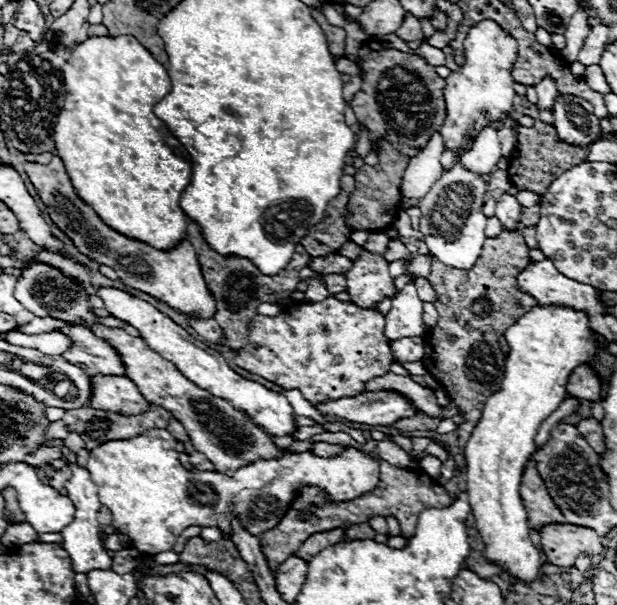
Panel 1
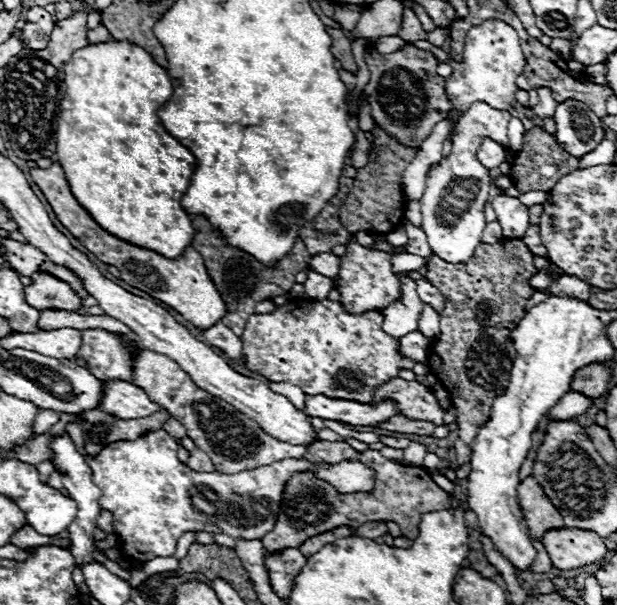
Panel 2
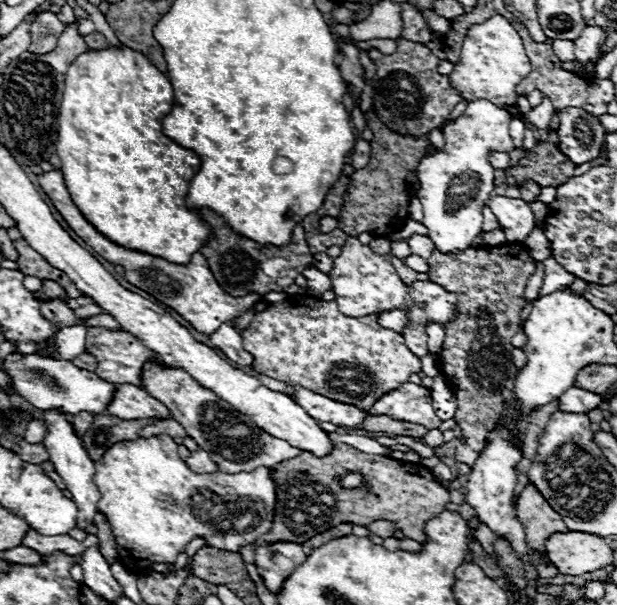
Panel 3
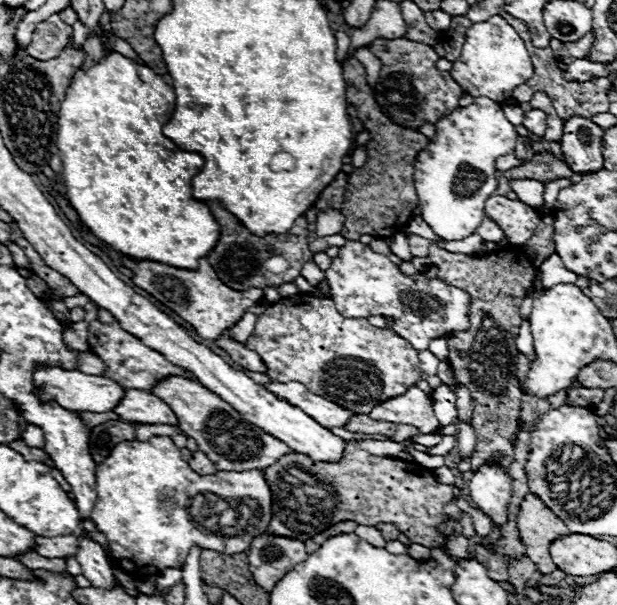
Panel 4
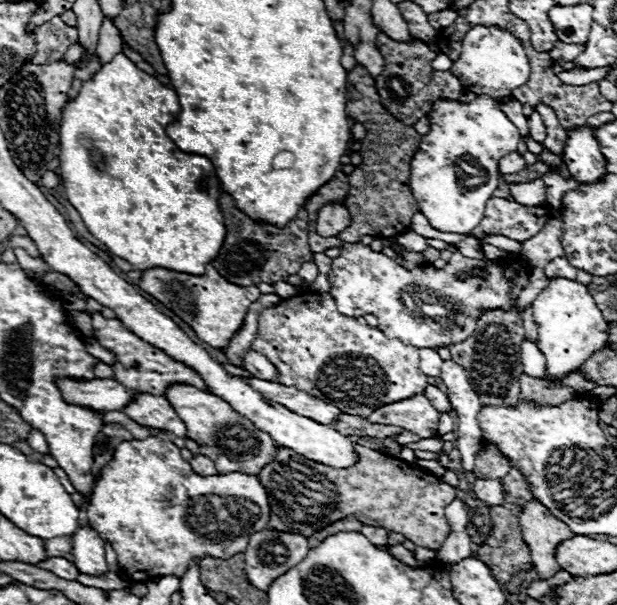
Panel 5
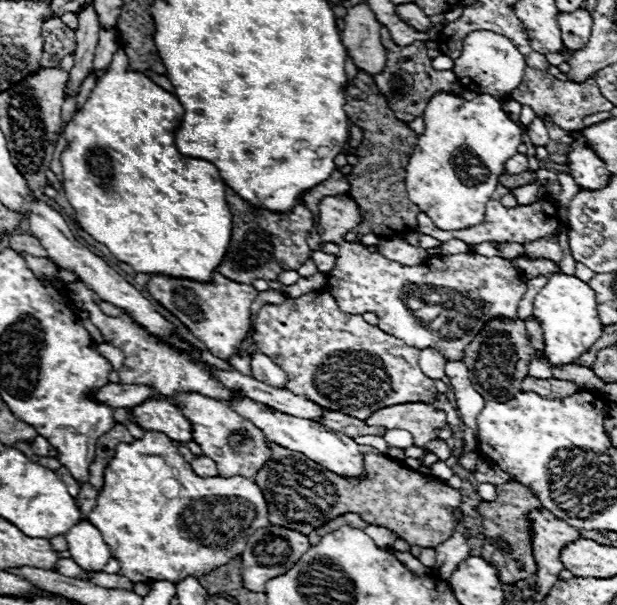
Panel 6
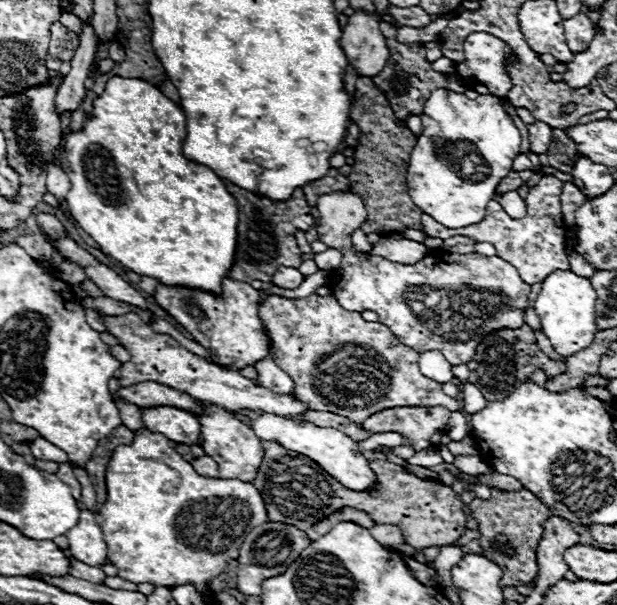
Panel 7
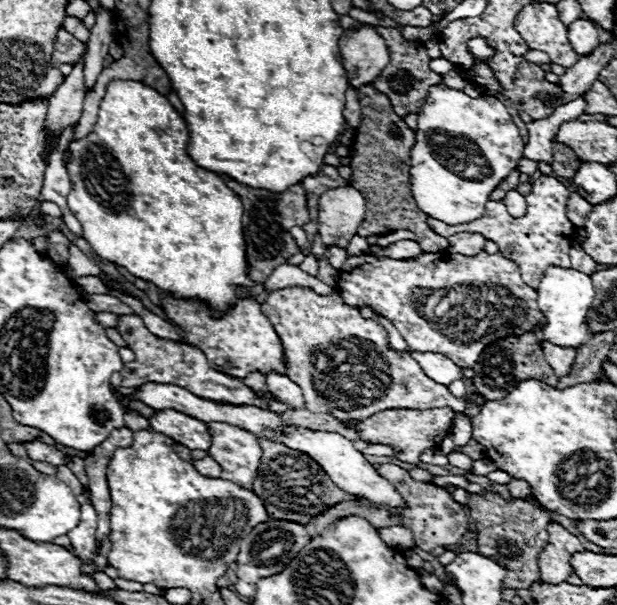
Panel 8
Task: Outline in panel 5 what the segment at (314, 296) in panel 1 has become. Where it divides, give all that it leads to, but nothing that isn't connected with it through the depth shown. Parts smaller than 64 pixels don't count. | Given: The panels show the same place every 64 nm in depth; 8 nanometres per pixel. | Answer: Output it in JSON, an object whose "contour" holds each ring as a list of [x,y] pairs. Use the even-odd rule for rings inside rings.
{"contour":[[[306,262],[306,264],[300,268],[298,276],[300,276],[302,280],[306,280],[308,284],[312,284],[312,282],[316,280],[316,276],[318,276],[318,266],[316,266],[314,262]]]}

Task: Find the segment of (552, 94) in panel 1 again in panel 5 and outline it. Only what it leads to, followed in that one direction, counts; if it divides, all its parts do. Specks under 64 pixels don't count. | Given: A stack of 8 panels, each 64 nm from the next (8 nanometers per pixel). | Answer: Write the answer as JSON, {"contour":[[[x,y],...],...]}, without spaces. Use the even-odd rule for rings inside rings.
{"contour":[[[534,110],[530,116],[528,116],[528,132],[534,140],[538,140],[542,144],[542,140],[546,138],[546,128],[544,128],[544,122],[542,122],[542,116]]]}

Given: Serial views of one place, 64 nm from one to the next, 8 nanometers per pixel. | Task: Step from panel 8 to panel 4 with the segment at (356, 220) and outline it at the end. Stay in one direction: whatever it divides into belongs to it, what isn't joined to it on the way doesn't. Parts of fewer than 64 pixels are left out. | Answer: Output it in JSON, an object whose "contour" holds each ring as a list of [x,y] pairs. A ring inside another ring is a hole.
{"contour":[[[324,210],[318,214],[318,220],[316,220],[316,234],[322,234],[322,236],[328,236],[328,234],[338,234],[342,230],[342,224],[344,224],[344,216],[340,212],[334,212],[334,210]],[[348,240],[332,266],[326,270],[326,280],[330,286],[330,296],[336,302],[342,316],[388,316],[394,318],[392,330],[402,336],[414,350],[428,350],[428,344],[436,336],[450,336],[452,330],[468,330],[468,302],[470,296],[438,278],[424,278],[422,274],[406,276],[398,266],[382,254],[370,250],[370,246],[360,244],[358,240]]]}

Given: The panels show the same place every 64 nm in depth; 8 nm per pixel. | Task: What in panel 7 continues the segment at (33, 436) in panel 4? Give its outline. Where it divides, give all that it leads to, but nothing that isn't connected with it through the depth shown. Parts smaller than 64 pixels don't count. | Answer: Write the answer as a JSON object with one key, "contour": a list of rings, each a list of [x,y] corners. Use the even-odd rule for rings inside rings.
{"contour":[[[38,438],[36,442],[30,442],[30,450],[32,450],[32,454],[34,454],[38,460],[54,460],[54,462],[58,462],[58,464],[66,462],[66,460],[64,460],[64,452],[62,452],[58,446],[54,446],[54,444],[50,444],[48,440],[44,440],[44,438]]]}

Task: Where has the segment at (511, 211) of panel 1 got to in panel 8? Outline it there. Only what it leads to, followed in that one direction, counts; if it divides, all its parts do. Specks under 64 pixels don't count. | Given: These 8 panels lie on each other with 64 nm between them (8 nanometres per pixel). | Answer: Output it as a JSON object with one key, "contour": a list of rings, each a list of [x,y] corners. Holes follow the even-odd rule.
{"contour":[[[540,176],[532,184],[532,192],[526,196],[528,210],[522,218],[510,218],[506,212],[506,206],[496,200],[488,200],[484,216],[468,222],[468,224],[458,224],[458,226],[448,226],[440,220],[434,220],[428,216],[430,228],[438,232],[438,236],[448,238],[456,232],[470,232],[470,234],[480,234],[486,240],[494,240],[500,248],[500,254],[514,260],[522,272],[522,280],[538,288],[544,272],[548,266],[562,266],[570,268],[570,244],[572,244],[572,234],[574,234],[574,224],[566,218],[566,202],[570,197],[568,188],[551,176]]]}

